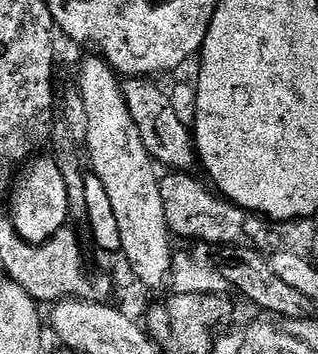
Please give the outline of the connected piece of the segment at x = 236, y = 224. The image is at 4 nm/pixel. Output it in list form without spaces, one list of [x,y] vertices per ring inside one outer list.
[[[178,173],[169,177],[171,179],[161,180],[160,194],[162,208],[166,214],[166,226],[175,236],[183,235],[186,239],[215,245],[238,245],[243,242],[242,230],[245,229],[248,218],[243,208],[237,205],[231,206],[225,198],[217,194],[214,196],[206,191],[198,191],[197,185],[190,180],[190,177],[183,177]]]

